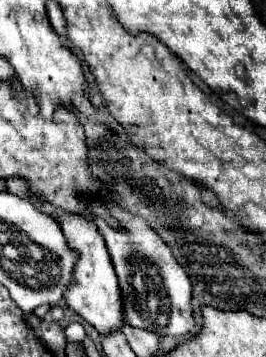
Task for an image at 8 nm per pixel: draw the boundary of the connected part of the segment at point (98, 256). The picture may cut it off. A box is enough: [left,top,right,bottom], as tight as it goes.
[37,201,123,335]

